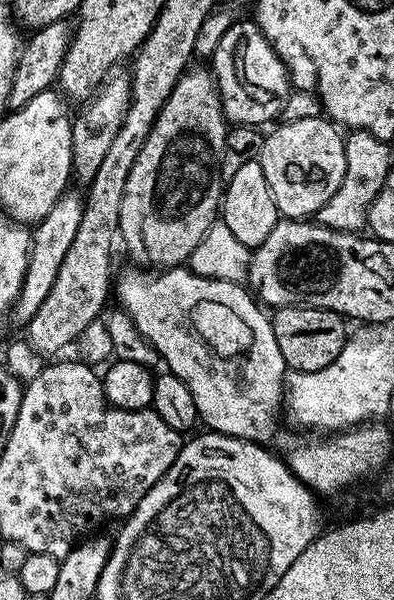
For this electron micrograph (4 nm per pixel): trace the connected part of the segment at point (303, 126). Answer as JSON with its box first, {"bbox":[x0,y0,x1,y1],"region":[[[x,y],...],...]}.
{"bbox":[259,117,345,220],"region":[[[325,117],[282,122],[280,126],[274,126],[274,131],[264,136],[259,162],[263,177],[267,177],[271,197],[275,197],[278,216],[304,220],[306,217],[316,216],[317,210],[333,196],[335,189],[339,189],[345,172],[345,140],[342,132]]]}

